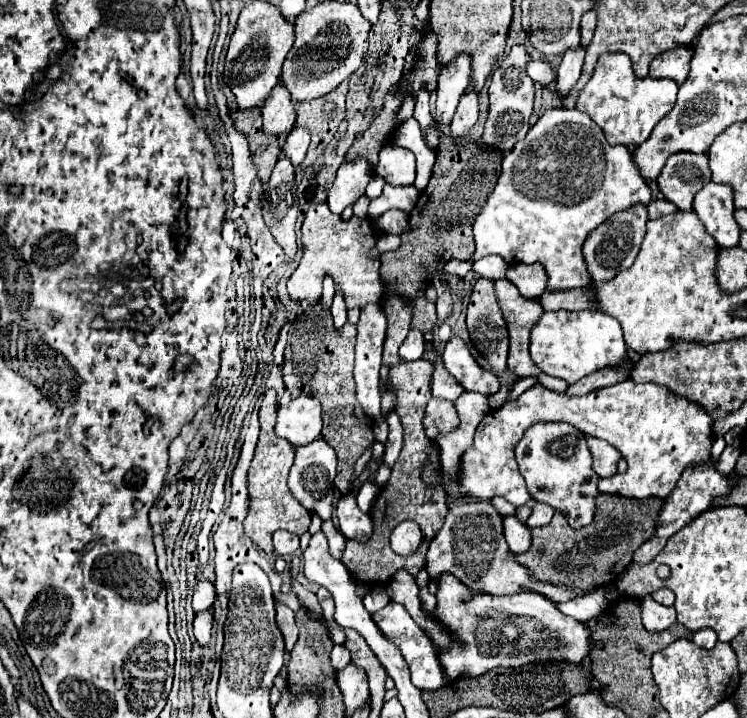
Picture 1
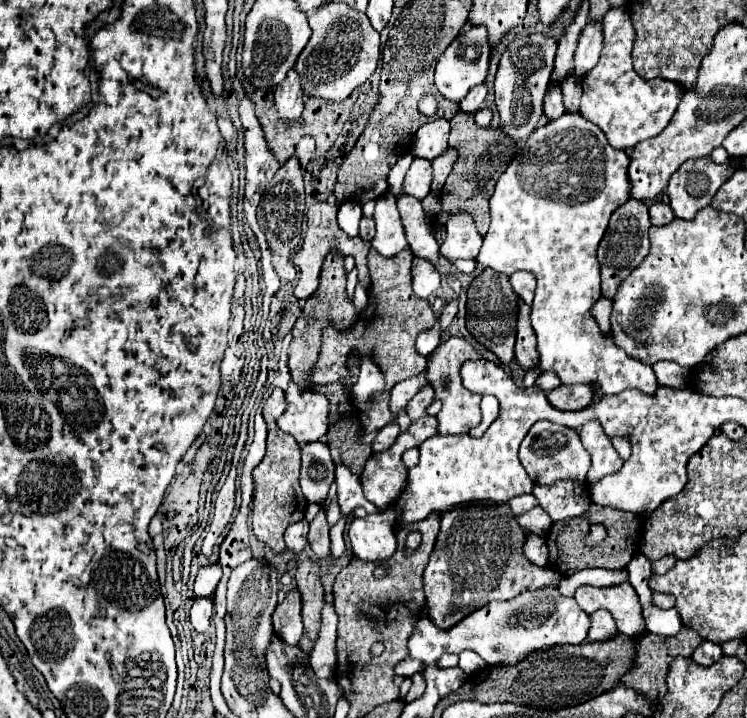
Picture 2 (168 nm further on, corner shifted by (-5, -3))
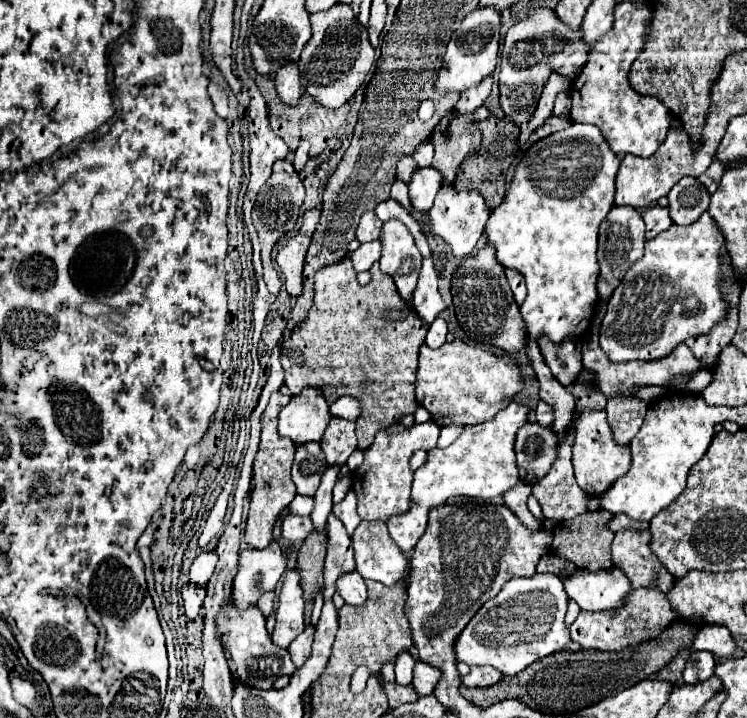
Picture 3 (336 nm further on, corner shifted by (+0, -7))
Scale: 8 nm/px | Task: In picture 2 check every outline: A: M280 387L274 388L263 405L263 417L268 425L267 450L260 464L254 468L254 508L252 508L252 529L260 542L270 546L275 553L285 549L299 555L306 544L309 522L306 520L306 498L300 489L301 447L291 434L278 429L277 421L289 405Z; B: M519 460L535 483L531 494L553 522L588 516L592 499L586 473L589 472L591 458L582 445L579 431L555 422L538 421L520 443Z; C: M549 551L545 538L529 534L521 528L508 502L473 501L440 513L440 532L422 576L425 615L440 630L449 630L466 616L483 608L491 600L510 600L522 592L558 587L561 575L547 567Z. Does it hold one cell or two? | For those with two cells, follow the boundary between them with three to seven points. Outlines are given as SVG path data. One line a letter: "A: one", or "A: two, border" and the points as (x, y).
A: two, border (304, 518), (292, 522), (284, 530), (282, 537), (285, 548)
B: two, border (535, 483), (549, 484), (558, 479), (567, 478), (577, 479), (580, 482), (586, 483)
C: two, border (527, 533), (522, 545), (523, 554), (537, 565), (546, 567)

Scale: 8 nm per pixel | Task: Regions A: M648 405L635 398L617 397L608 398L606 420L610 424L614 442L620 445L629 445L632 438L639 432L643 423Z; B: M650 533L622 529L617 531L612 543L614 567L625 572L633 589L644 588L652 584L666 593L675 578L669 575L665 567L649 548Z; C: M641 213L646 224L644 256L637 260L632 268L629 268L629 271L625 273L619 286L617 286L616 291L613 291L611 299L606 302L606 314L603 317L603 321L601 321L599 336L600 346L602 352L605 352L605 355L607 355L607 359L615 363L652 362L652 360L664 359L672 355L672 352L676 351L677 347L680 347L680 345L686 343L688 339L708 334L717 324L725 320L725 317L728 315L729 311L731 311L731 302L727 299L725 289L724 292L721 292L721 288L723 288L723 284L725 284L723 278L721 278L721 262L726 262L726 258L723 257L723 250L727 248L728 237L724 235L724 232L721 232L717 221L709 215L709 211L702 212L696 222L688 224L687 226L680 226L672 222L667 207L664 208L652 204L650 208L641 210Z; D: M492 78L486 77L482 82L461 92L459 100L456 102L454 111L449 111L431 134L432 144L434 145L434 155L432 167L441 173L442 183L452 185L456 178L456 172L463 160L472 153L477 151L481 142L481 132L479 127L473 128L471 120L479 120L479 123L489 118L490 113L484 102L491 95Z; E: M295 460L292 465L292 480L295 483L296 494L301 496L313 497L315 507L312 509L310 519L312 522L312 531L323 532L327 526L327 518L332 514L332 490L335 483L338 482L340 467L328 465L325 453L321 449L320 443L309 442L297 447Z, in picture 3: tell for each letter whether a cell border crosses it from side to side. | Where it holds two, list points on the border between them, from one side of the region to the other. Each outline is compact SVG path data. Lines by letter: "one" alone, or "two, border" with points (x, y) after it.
A: one
B: one
C: two, border (674, 223), (657, 235), (646, 239)
D: two, border (483, 105), (481, 104), (471, 114), (461, 114), (454, 111)
E: two, border (328, 465), (324, 469), (324, 473), (313, 496)

